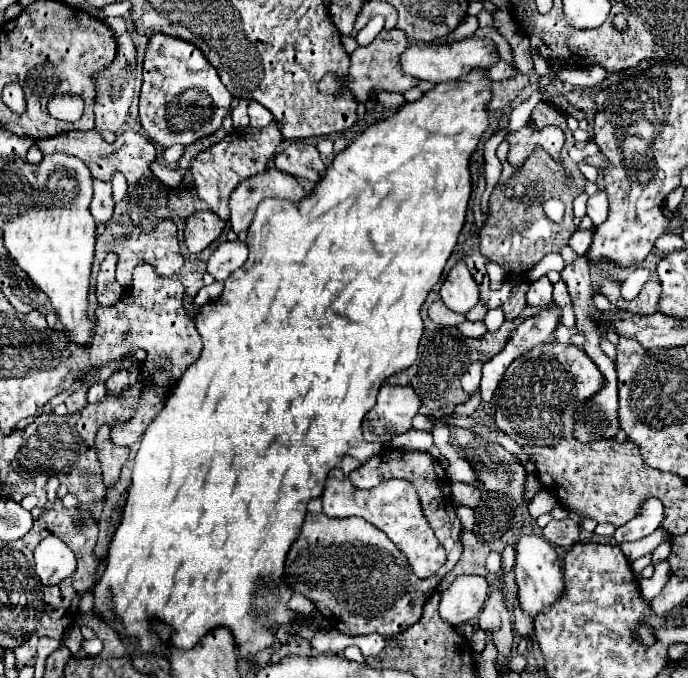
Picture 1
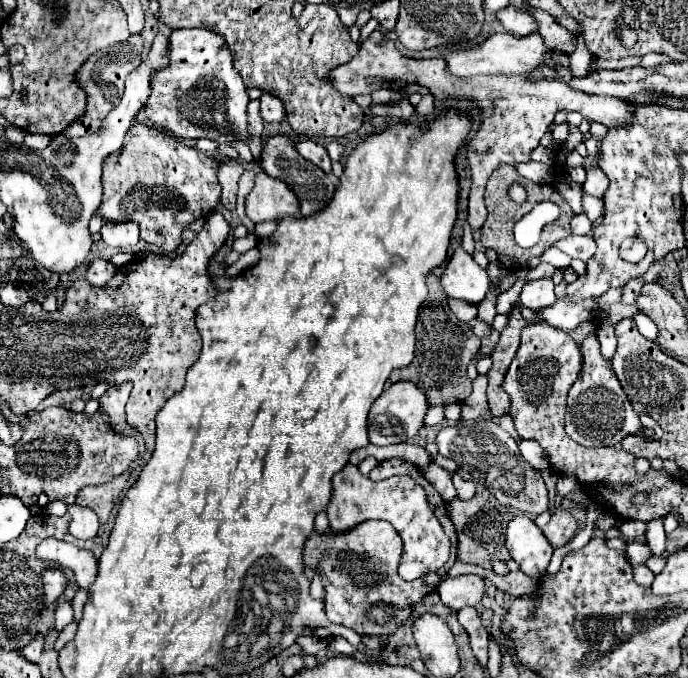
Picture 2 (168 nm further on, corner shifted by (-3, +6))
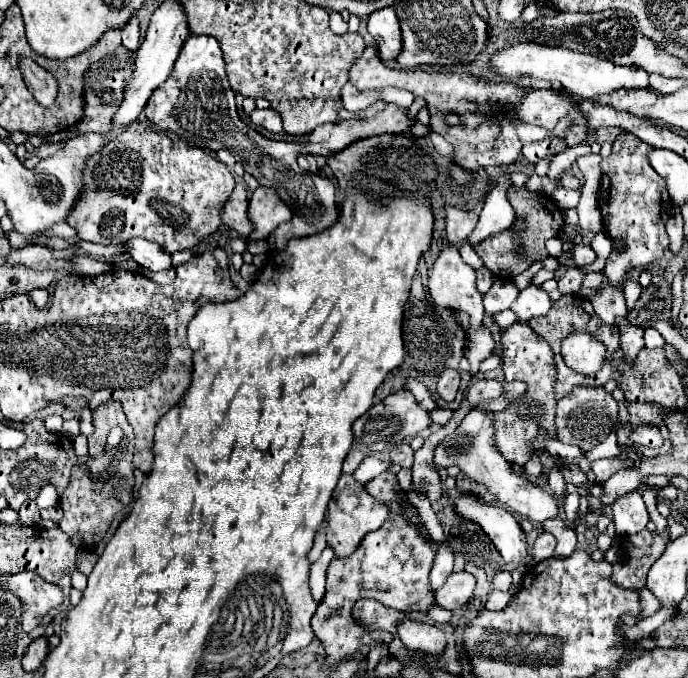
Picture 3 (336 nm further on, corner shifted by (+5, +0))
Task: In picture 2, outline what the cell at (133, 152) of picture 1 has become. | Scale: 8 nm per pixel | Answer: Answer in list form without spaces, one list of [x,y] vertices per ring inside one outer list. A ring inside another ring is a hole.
[[[136,122],[124,140],[122,150],[108,156],[102,167],[103,201],[100,214],[106,220],[134,220],[140,226],[142,238],[146,242],[156,242],[164,252],[174,250],[180,244],[184,228],[200,216],[212,212],[212,208],[220,202],[220,184],[216,178],[218,162],[210,156],[202,154],[196,148],[190,148],[178,142],[174,136],[150,128],[146,124]]]

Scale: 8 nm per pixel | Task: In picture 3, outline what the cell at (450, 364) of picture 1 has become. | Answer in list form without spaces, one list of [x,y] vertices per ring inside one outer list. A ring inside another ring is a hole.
[[[420,284],[420,288],[412,288],[410,290],[410,298],[404,306],[404,320],[402,320],[402,328],[404,328],[404,364],[400,364],[398,368],[394,368],[384,382],[378,386],[376,390],[376,398],[382,400],[388,394],[394,394],[402,388],[404,378],[418,378],[420,382],[426,384],[426,388],[434,394],[436,392],[436,382],[438,376],[442,374],[444,368],[458,368],[460,358],[464,356],[464,346],[466,346],[466,332],[462,326],[456,324],[454,320],[454,312],[452,310],[444,310],[438,308],[428,294],[428,288],[424,288],[424,284]]]

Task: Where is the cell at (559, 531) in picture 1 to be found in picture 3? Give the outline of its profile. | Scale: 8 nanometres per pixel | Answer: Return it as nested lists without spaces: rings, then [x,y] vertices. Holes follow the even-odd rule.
[[[542,532],[542,534],[536,538],[534,546],[532,546],[532,556],[534,556],[536,562],[548,560],[548,558],[554,556],[554,548],[556,548],[556,538],[554,538],[552,534]]]

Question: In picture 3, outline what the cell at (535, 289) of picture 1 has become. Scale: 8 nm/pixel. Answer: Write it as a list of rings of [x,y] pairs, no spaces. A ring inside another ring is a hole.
[[[528,286],[526,290],[522,290],[518,294],[518,298],[510,306],[510,310],[518,316],[520,322],[528,322],[530,318],[544,316],[550,310],[550,306],[552,306],[552,302],[542,288]]]

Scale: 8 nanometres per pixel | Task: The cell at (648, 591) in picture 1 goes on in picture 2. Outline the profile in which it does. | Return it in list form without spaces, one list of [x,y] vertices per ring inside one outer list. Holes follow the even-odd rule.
[[[662,520],[648,522],[646,540],[648,540],[648,546],[650,546],[654,556],[664,556],[664,558],[670,556],[670,552],[666,550],[666,532],[664,532],[664,526],[662,526]]]

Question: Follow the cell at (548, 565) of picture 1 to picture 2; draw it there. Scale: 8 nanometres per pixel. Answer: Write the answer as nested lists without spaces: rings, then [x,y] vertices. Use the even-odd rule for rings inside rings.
[[[524,514],[514,516],[508,522],[506,548],[510,550],[510,556],[518,562],[520,570],[536,580],[546,574],[548,562],[554,552],[542,530]]]

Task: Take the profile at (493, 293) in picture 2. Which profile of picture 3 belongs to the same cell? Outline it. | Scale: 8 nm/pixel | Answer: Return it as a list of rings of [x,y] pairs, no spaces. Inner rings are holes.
[[[480,326],[478,330],[470,330],[468,332],[468,342],[466,342],[466,358],[470,362],[470,374],[476,376],[480,362],[488,356],[488,352],[492,352],[496,348],[492,332],[486,326]]]

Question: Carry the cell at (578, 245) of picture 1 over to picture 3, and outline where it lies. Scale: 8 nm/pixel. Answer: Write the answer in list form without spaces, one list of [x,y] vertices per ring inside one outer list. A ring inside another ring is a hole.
[[[578,244],[574,246],[574,260],[578,266],[584,266],[584,264],[592,264],[596,260],[596,252],[590,248],[590,246],[584,246],[584,244]]]

